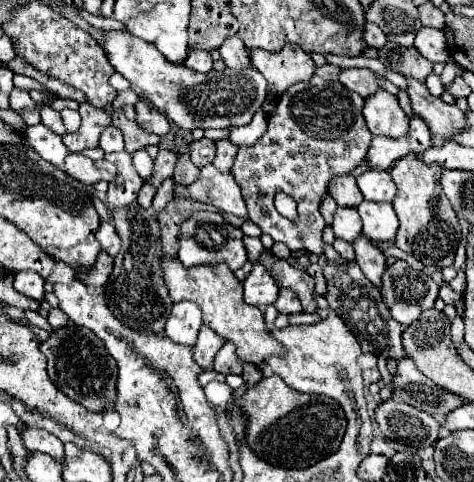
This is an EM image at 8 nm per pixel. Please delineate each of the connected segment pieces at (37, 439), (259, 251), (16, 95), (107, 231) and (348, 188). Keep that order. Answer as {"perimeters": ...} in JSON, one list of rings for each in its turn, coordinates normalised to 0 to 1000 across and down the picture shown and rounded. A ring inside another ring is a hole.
{"perimeters":[[[[49,884],[40,896],[44,896],[44,913],[49,913],[57,934],[65,934],[65,938],[95,938],[95,942],[112,946],[116,954],[129,954],[133,917],[124,909],[116,909],[99,892],[70,888],[70,884]]],[[[513,494],[513,506],[517,506],[517,519],[521,519],[521,539],[530,548],[546,548],[551,531],[568,523],[563,515],[555,515],[546,494]]],[[[27,183],[23,199],[19,199],[19,220],[23,220],[32,232],[74,228],[74,224],[78,224],[78,216],[70,212],[70,203],[65,203],[53,187],[40,187],[40,183]]],[[[217,461],[209,469],[205,498],[213,506],[213,519],[222,519],[230,531],[243,531],[251,523],[251,515],[255,515],[255,498],[251,498],[238,465],[230,465],[230,461]]],[[[732,361],[728,369],[703,369],[703,378],[694,382],[694,402],[724,432],[753,432],[766,419],[766,402],[741,361]]]]}

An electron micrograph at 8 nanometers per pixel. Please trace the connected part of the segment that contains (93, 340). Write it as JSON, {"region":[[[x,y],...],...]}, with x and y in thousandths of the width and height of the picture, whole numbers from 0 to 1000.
{"region":[[[150,676],[112,685],[103,705],[86,710],[86,730],[99,743],[99,772],[108,793],[141,817],[150,830],[167,834],[171,842],[196,851],[196,855],[217,855],[230,846],[243,830],[243,788],[247,788],[247,755],[243,747],[226,734],[217,710],[184,680]]]}

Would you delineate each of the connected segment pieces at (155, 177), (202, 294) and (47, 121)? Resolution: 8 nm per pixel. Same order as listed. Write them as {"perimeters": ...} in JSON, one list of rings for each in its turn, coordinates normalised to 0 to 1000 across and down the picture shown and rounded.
{"perimeters":[[[[335,311],[335,324],[327,328],[327,349],[314,373],[306,373],[306,382],[319,382],[323,390],[335,390],[344,373],[365,365],[365,349],[369,349],[369,320],[361,311]]],[[[344,539],[344,577],[352,585],[365,627],[403,622],[428,643],[428,672],[454,685],[470,705],[500,718],[500,739],[513,751],[551,759],[568,739],[601,739],[601,718],[593,718],[559,680],[555,647],[542,635],[525,635],[513,622],[513,589],[496,577],[483,552],[411,552],[390,556],[378,539]]],[[[86,220],[86,253],[91,253],[99,266],[112,266],[112,274],[120,274],[124,282],[137,282],[137,278],[141,278],[141,266],[133,261],[124,232],[108,228],[103,220]]]]}

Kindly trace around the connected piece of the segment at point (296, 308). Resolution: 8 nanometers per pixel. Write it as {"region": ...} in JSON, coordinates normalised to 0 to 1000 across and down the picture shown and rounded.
{"region":[[[589,598],[589,618],[584,627],[576,631],[589,647],[597,651],[627,651],[627,647],[639,647],[639,635],[635,635],[635,622],[631,614],[610,602],[610,598]]]}

